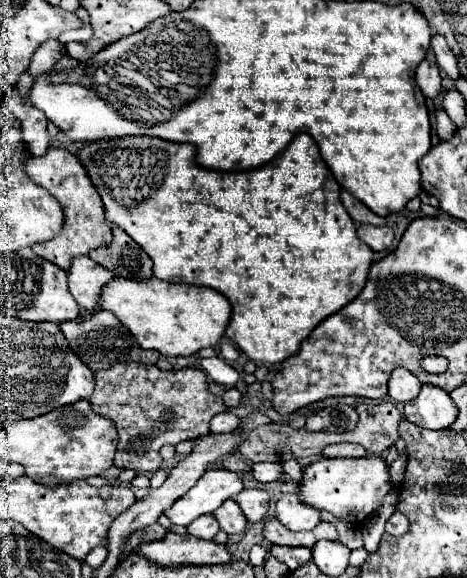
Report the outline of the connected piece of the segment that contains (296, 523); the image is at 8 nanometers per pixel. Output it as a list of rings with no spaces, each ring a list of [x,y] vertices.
[[[283,494],[277,502],[277,520],[289,530],[313,530],[323,522],[319,510],[301,504],[295,494]]]

